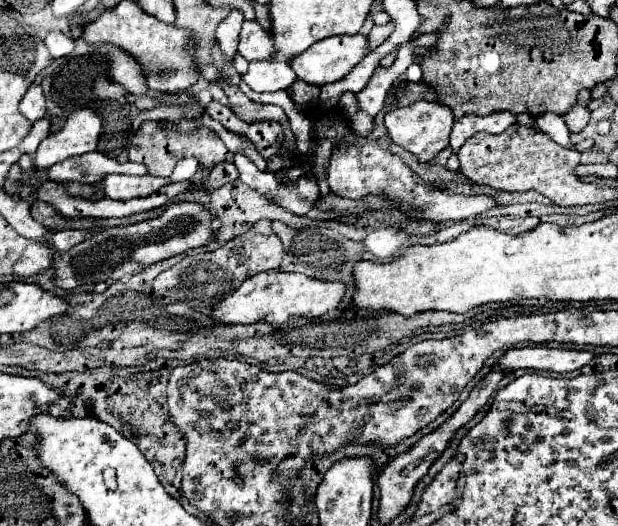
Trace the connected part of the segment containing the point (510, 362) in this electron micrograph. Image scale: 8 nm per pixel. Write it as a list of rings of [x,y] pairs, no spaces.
[[[523,347],[507,351],[495,365],[503,373],[515,369],[535,369],[535,371],[555,371],[567,373],[581,369],[589,361],[593,361],[593,351],[577,351],[577,349],[551,349],[551,347]]]

